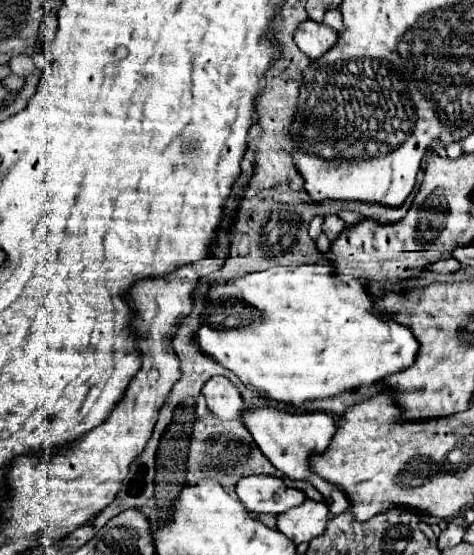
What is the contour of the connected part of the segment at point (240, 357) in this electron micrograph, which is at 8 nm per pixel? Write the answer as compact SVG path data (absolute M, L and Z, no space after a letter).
M307 264L307 266L275 266L263 272L255 272L255 274L247 274L235 280L227 280L223 284L213 282L209 296L207 296L207 308L203 312L203 320L201 320L201 328L195 334L195 340L199 342L201 350L207 356L213 356L219 364L223 364L227 370L235 372L239 376L239 380L245 386L251 386L255 390L259 390L263 396L277 400L277 402L285 402L285 404L293 404L299 406L307 400L321 400L321 398L333 398L339 396L343 392L351 392L363 384L375 384L391 374L403 372L405 368L413 366L417 360L417 352L419 352L419 340L413 336L411 328L395 322L389 316L383 316L375 304L373 298L369 296L367 288L359 282L359 280L341 280L335 276L335 268L331 264Z

